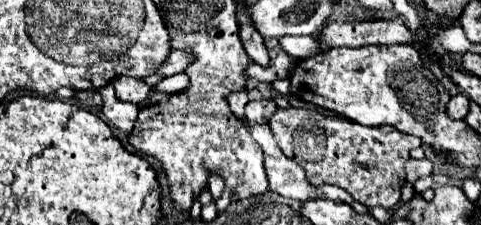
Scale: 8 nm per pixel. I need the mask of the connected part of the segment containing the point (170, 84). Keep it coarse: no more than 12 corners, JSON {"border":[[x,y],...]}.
{"border":[[173,75],[151,87],[153,93],[171,95],[187,87],[187,77]]}

